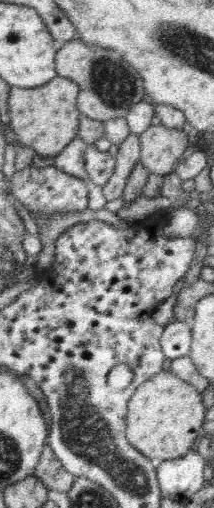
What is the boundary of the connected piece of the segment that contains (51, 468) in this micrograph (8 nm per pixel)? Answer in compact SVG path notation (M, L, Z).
M45 444L44 451L40 456L40 461L35 469L35 476L49 490L67 492L74 483L74 474L68 473L64 466L58 461L58 458L50 450L50 447Z

